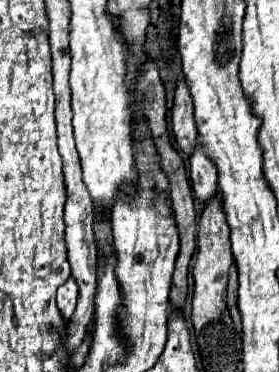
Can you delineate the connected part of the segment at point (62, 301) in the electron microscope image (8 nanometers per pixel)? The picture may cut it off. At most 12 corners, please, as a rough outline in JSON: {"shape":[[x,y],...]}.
{"shape":[[75,278],[57,290],[61,318],[69,322],[77,304]]}

